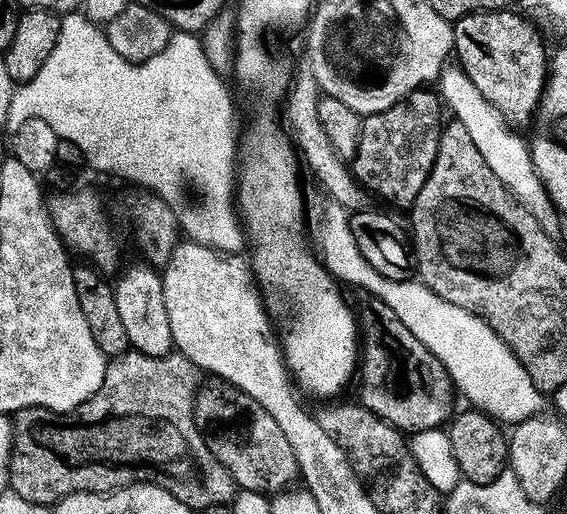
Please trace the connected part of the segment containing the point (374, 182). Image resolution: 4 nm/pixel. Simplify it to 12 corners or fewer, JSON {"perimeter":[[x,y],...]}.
{"perimeter":[[421,87],[363,117],[349,167],[403,210],[421,194],[445,120]]}

